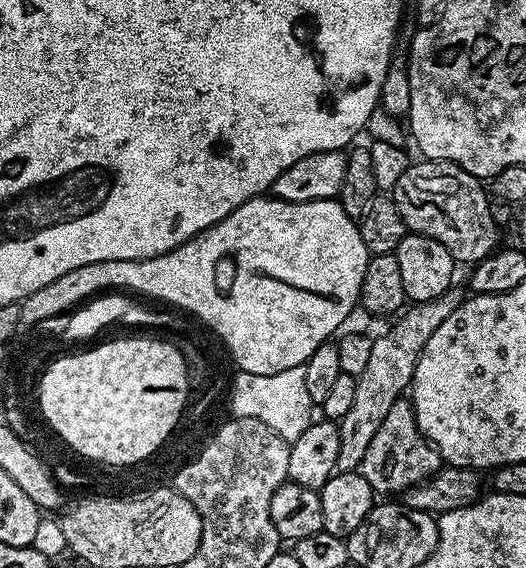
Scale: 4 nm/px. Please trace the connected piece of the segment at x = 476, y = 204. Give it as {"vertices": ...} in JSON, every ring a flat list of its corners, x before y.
{"vertices":[[420,160,414,161,407,168,407,172,403,172,403,176,399,176,399,184,395,184,391,191,393,202,399,208,399,216,403,216,406,231,422,234,423,236,431,236,431,240,439,240,439,244,443,244,443,248,447,248,447,252,451,252,454,263,474,264,492,254,498,249,497,232,499,226,494,219,491,218,491,201,490,195,483,187,482,179,468,174,462,166,458,166,456,162,438,162]]}

